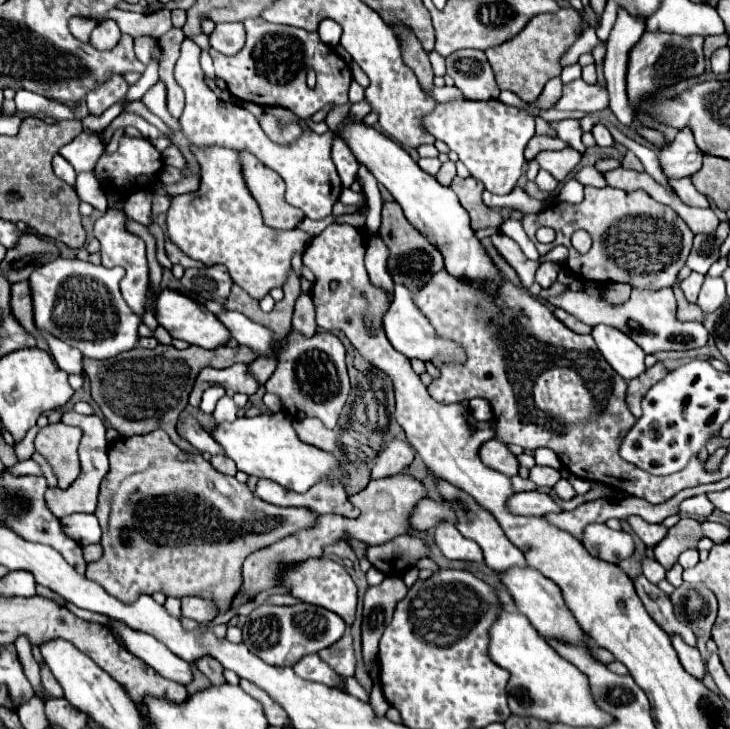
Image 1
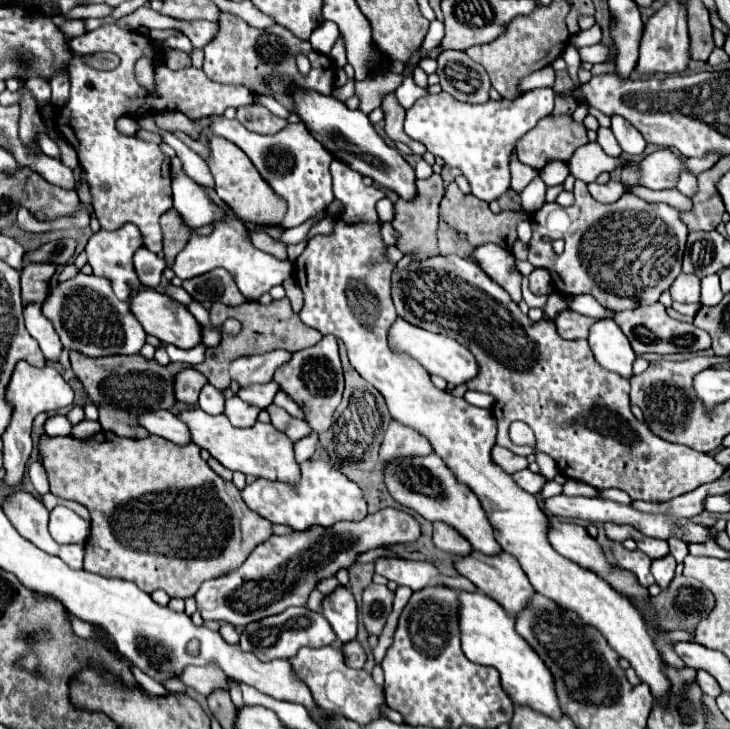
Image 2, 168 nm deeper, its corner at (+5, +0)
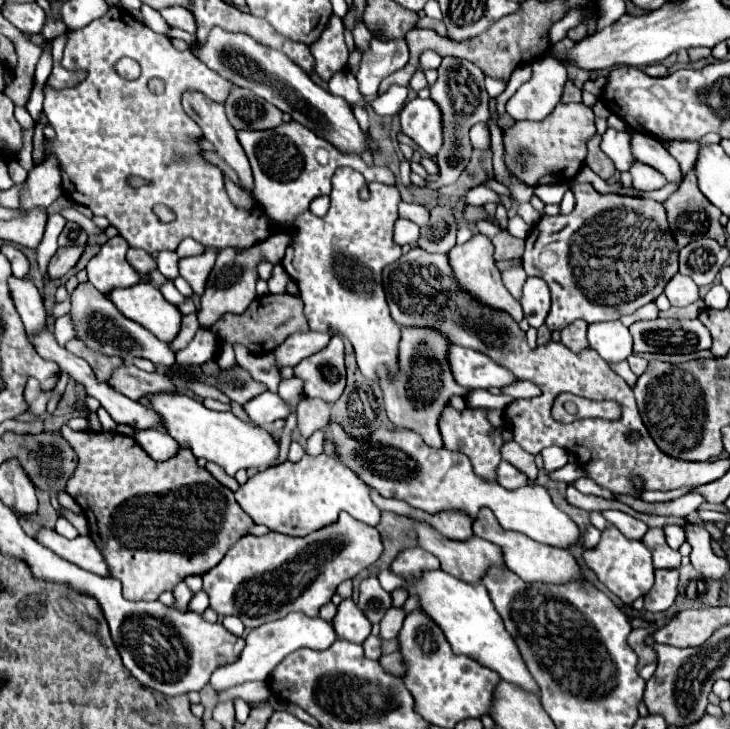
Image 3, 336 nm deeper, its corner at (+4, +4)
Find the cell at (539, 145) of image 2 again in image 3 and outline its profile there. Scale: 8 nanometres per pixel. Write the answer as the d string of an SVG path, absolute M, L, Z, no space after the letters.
M558 104L550 116L540 122L514 122L512 126L502 130L504 140L504 164L508 172L526 186L540 184L570 184L580 172L586 158L586 142L596 134L594 112L584 104Z

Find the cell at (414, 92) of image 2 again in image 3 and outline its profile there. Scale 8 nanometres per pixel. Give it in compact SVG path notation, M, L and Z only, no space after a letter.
M390 86L382 98L376 98L372 102L372 108L380 114L380 116L394 116L400 112L400 108L404 106L406 102L406 96L408 96L408 90L404 86Z

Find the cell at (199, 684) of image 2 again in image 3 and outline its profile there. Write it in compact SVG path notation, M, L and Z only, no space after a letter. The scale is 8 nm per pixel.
M292 612L282 620L266 622L264 626L252 630L250 636L246 636L246 648L244 648L240 660L230 666L216 668L216 672L210 678L210 686L218 692L218 690L226 690L226 688L232 688L232 686L248 682L248 680L264 682L268 678L268 674L272 672L272 668L276 668L276 664L290 652L294 652L298 648L326 650L334 644L334 640L336 640L336 632L330 622L326 622L322 618L308 618L300 612Z

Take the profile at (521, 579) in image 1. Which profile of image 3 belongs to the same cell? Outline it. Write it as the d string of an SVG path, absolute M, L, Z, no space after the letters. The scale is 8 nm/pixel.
M418 524L416 526L416 540L418 540L418 546L430 554L434 554L440 564L442 564L442 570L464 580L464 582L478 582L484 572L490 568L490 566L504 566L504 562L500 560L500 548L496 548L494 544L488 544L486 540L480 540L476 536L468 538L468 540L448 540L446 536L442 536L440 532L436 532L432 526L428 524Z

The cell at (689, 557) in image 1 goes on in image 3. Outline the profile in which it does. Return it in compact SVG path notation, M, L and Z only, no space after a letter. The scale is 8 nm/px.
M664 526L664 534L670 548L678 550L684 544L684 530L680 526Z

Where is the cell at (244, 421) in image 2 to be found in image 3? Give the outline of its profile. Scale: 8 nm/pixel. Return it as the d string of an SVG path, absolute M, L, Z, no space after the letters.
M264 392L256 396L256 400L250 400L248 404L244 404L244 410L250 416L250 420L258 426L272 424L274 420L288 418L290 414L290 406L274 392Z

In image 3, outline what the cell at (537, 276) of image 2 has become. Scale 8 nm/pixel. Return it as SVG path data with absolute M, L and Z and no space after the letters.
M528 278L522 290L520 304L524 310L524 320L528 320L532 328L540 328L550 312L548 284L544 284L544 280L540 278Z

